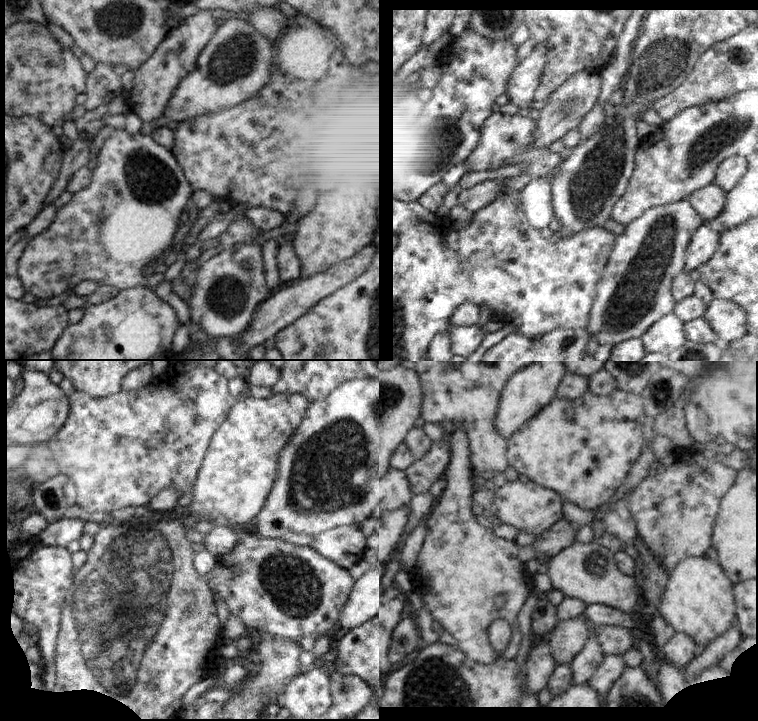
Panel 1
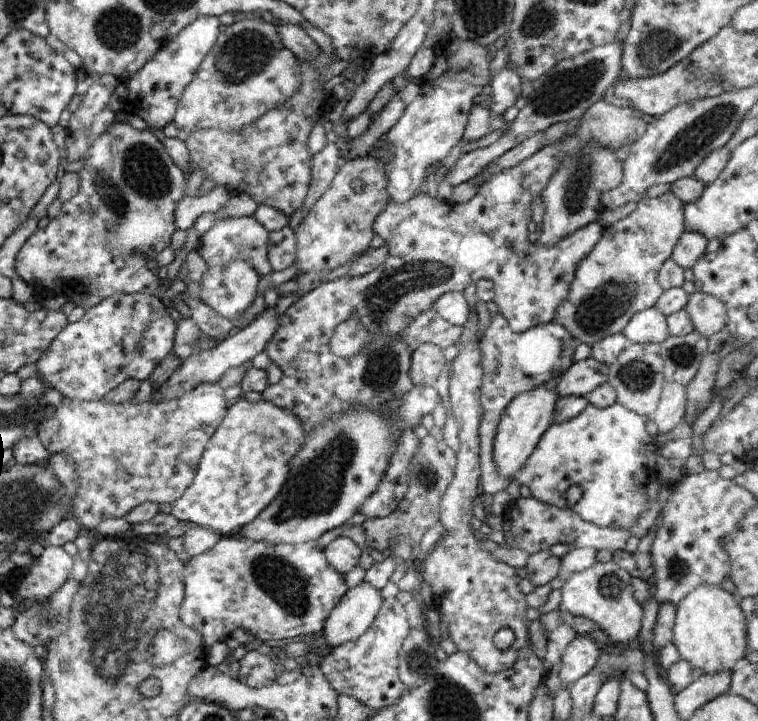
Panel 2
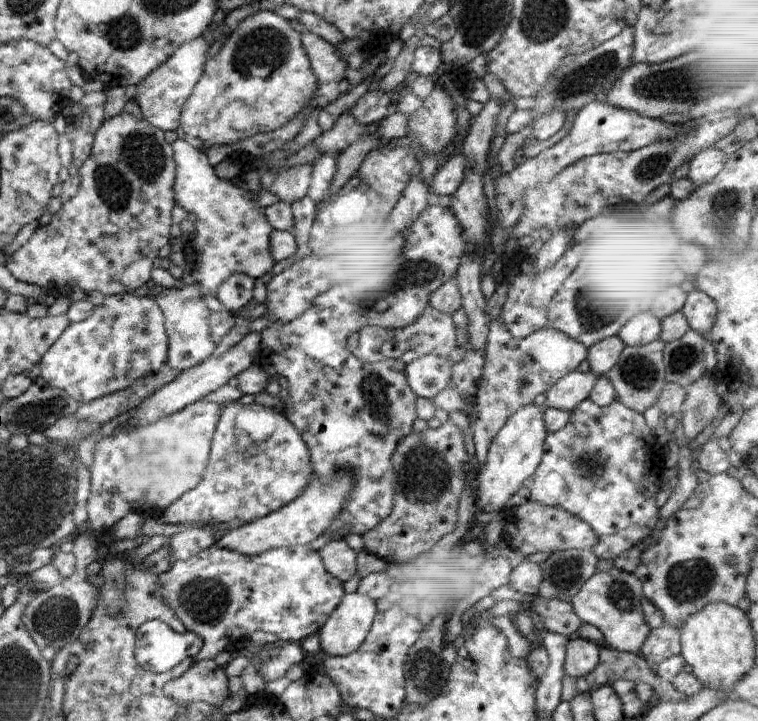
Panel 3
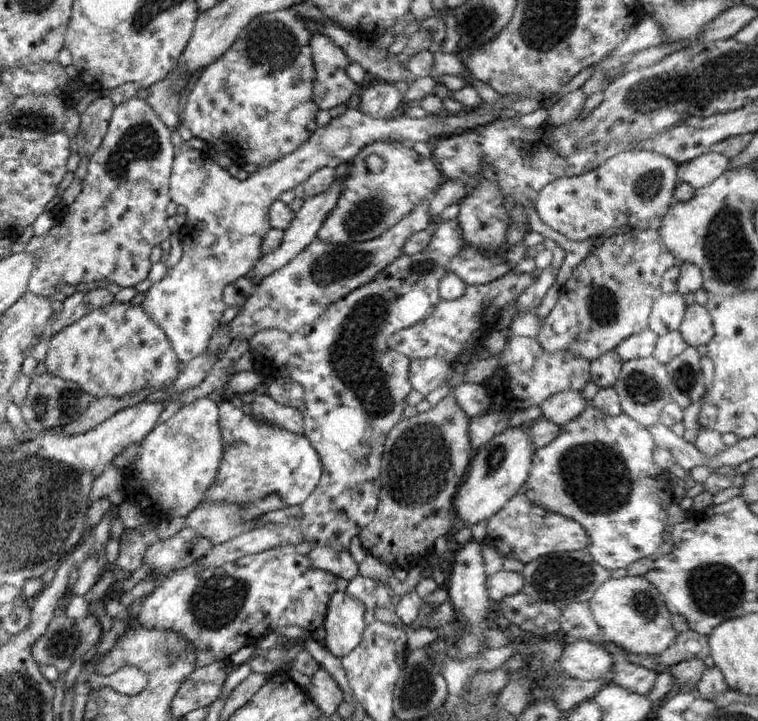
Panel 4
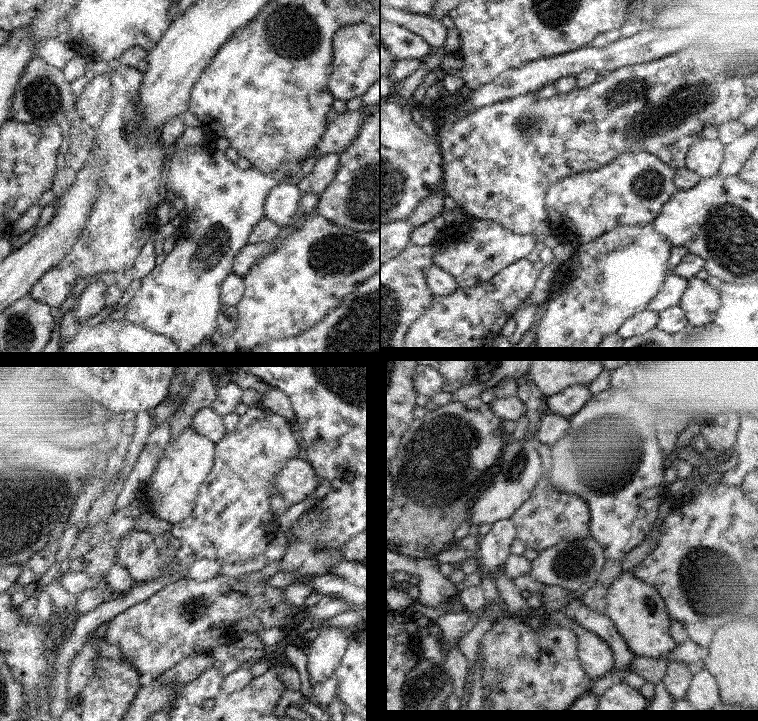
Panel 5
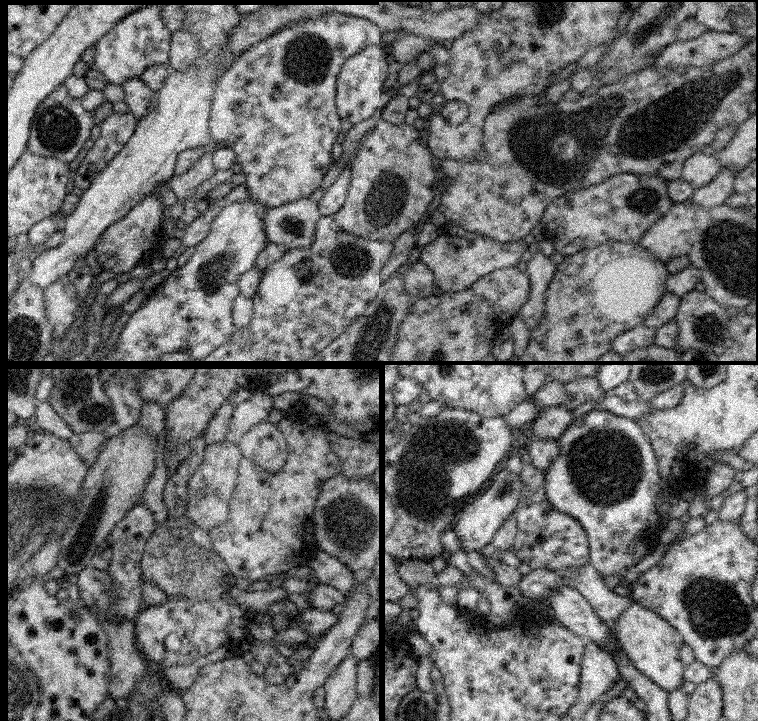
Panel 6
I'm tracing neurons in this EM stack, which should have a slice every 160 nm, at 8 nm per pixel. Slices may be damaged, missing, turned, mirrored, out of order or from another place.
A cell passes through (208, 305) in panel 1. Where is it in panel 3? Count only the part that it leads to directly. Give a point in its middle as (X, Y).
(236, 294)

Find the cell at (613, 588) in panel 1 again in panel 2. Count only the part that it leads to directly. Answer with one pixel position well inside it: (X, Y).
(604, 593)

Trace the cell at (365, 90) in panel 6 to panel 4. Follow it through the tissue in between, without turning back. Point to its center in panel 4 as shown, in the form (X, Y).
(333, 86)

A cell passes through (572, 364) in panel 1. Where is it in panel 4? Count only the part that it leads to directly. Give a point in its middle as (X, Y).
(559, 409)

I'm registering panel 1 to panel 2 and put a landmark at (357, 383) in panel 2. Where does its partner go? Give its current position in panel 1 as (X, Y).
(363, 380)

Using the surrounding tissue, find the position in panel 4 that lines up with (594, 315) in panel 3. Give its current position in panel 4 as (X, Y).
(597, 322)

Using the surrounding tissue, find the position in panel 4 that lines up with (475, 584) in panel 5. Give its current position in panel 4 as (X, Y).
(452, 599)

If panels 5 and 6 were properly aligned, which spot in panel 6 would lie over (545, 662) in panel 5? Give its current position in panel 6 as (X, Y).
(546, 679)

